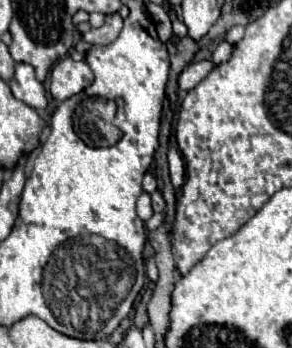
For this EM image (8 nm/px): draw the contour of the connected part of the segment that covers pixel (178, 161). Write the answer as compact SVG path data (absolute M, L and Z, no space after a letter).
M169 147L167 151L167 159L169 159L169 173L171 173L171 183L175 189L179 189L183 185L183 175L185 175L185 167L183 167L183 159L177 151L177 147Z

